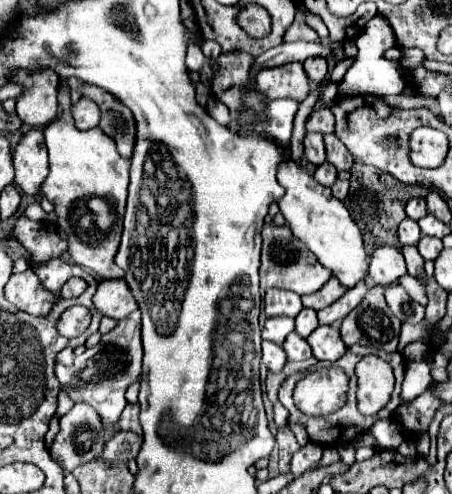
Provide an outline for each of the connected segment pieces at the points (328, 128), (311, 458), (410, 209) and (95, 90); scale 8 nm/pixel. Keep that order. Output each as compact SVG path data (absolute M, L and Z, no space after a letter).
M329 107L313 111L313 113L309 115L309 119L305 121L305 129L307 129L307 131L319 131L321 135L333 133L333 131L335 131L335 117L333 117L333 113L329 111Z
M315 443L303 445L291 459L291 473L295 477L307 473L309 469L313 469L321 461L321 457L323 457L323 449L319 445L315 445Z
M411 199L409 203L407 203L407 217L411 217L411 219L415 219L415 221L419 221L419 219L423 219L427 215L427 203L425 203L425 199Z
M69 79L69 87L77 89L81 93L81 97L87 97L99 105L99 109L101 109L99 127L107 135L115 137L117 149L119 149L119 153L123 153L123 157L131 157L131 151L135 145L135 121L131 117L131 111L127 107L123 107L115 97L111 97L111 93L107 93L95 85L87 85L79 79Z

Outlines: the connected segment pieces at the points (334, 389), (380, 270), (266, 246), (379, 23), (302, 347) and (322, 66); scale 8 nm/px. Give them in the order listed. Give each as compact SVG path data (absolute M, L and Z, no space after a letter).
M339 367L317 369L295 387L295 405L307 415L329 415L345 403L347 375Z
M381 245L373 251L371 255L371 265L369 265L369 279L377 285L391 285L397 283L401 275L405 275L405 259L399 249L391 245Z
M267 223L267 225L263 225L261 235L263 235L261 289L267 291L271 287L279 287L279 289L295 291L299 295L311 295L311 293L319 291L331 277L331 271L325 269L323 265L319 265L317 257L301 241L297 241L293 237L293 233L287 225L279 227L275 223Z
M375 15L365 29L355 37L359 53L355 55L353 65L347 69L343 81L339 83L339 95L343 97L353 97L353 95L375 95L375 97L387 97L387 95L399 95L405 89L405 79L403 79L403 67L395 61L385 59L385 51L395 47L395 33L387 19Z
M295 331L287 337L287 341L283 343L283 349L285 349L289 361L305 361L311 357L309 343L303 337L299 337Z
M321 57L303 61L303 67L305 67L305 73L313 85L319 85L327 77L327 61L323 61Z

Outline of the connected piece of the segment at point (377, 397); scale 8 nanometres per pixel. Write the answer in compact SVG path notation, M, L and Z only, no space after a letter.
M377 355L363 357L357 367L357 405L363 415L373 415L383 409L393 393L393 369Z

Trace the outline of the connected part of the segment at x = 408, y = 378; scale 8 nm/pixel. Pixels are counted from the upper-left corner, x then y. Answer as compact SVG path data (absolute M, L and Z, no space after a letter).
M409 361L405 369L401 401L411 403L415 397L425 393L431 383L433 383L433 377L431 377L429 365L425 361Z

